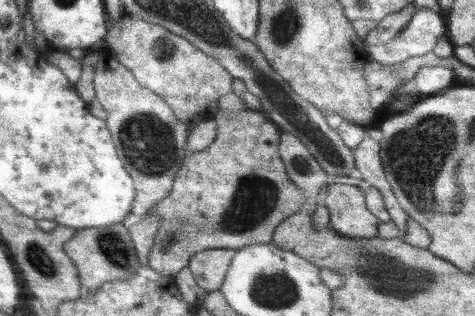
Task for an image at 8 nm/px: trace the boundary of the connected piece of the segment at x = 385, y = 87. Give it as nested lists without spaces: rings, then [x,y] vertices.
[[[433,52],[428,55],[410,57],[396,65],[383,65],[374,61],[365,61],[364,83],[368,89],[370,103],[380,109],[408,81],[415,79],[418,71],[424,67],[438,67],[442,59]]]

